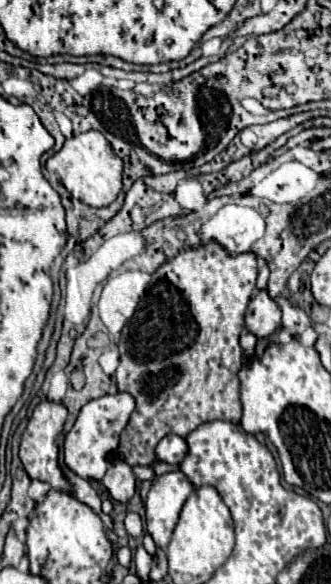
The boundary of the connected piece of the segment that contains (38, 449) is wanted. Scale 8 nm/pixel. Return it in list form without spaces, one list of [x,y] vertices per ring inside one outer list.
[[[42,400],[34,408],[34,412],[28,420],[28,426],[22,434],[22,442],[20,442],[20,460],[22,460],[24,470],[28,472],[28,476],[36,478],[36,480],[42,480],[42,482],[48,482],[54,490],[62,490],[62,492],[70,490],[70,482],[64,478],[64,474],[60,472],[60,466],[58,466],[56,436],[62,432],[66,416],[68,416],[68,410],[62,404]]]

